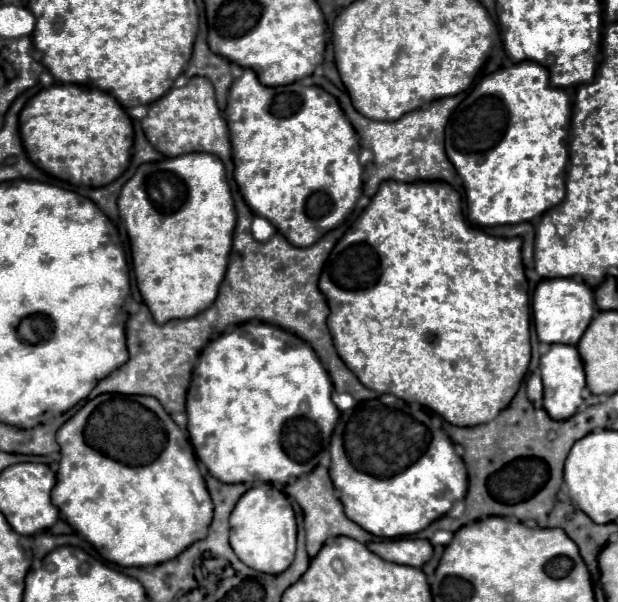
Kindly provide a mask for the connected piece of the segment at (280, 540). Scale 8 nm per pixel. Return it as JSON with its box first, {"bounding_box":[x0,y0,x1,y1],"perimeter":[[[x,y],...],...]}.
{"bounding_box":[230,484,297,574],"perimeter":[[[270,484],[254,486],[244,492],[230,514],[230,546],[234,554],[250,568],[266,574],[284,572],[294,560],[297,522],[290,500]]]}

